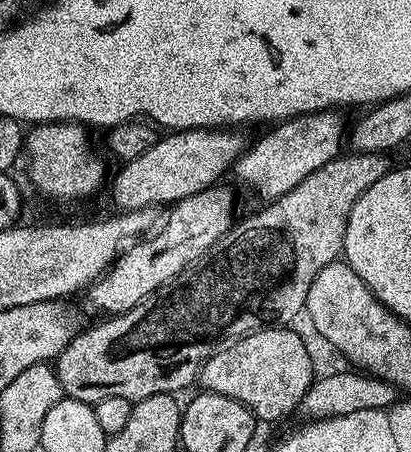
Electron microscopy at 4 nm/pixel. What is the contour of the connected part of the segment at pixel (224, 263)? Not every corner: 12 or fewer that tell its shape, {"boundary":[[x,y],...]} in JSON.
{"boundary":[[340,154],[53,363],[94,405],[179,393],[294,324],[389,169]]}

